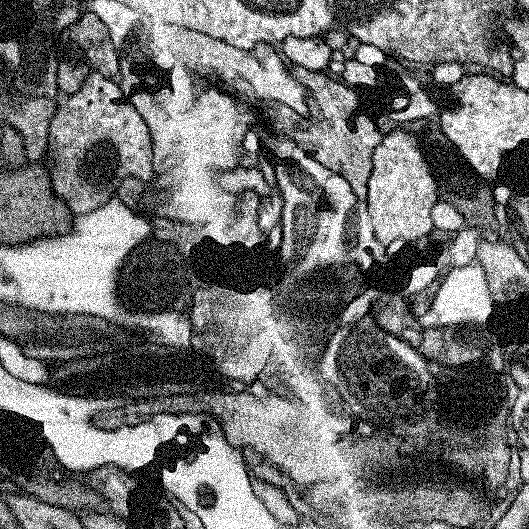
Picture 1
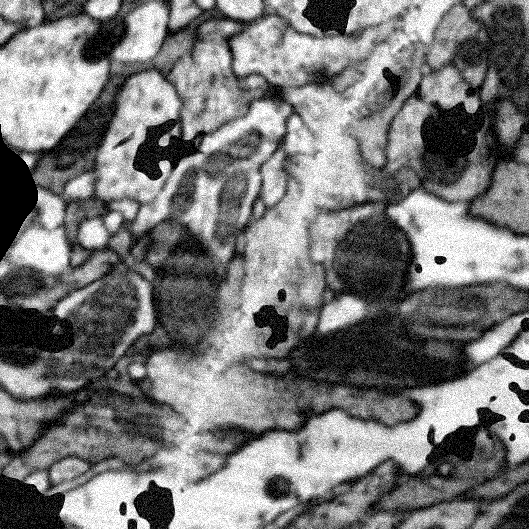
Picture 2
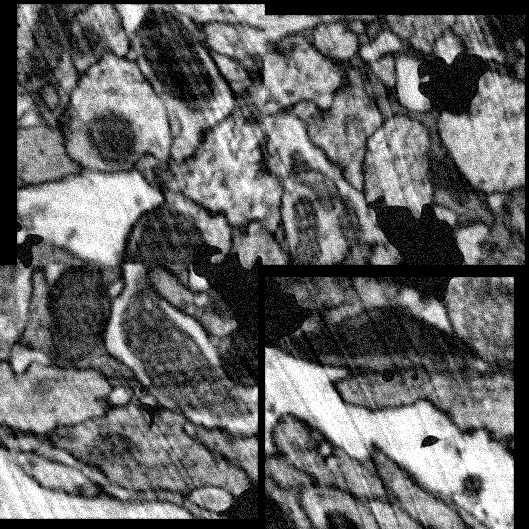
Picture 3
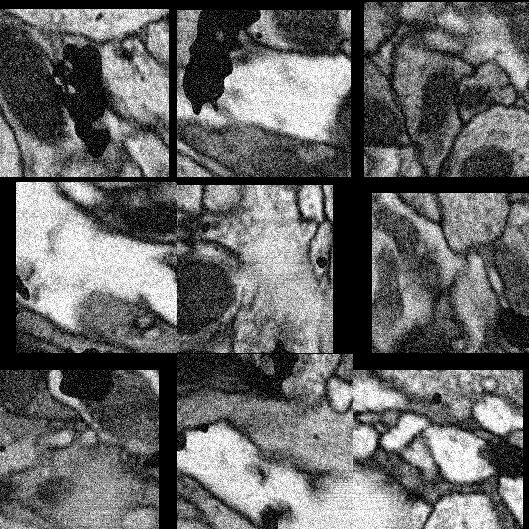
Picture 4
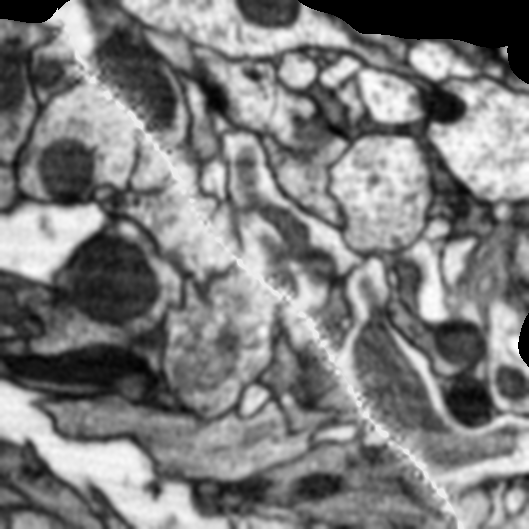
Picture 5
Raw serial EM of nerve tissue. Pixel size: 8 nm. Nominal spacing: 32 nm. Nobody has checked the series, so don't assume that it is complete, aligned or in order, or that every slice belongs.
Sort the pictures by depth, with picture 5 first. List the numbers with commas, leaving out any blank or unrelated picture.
5, 4, 3, 2, 1

